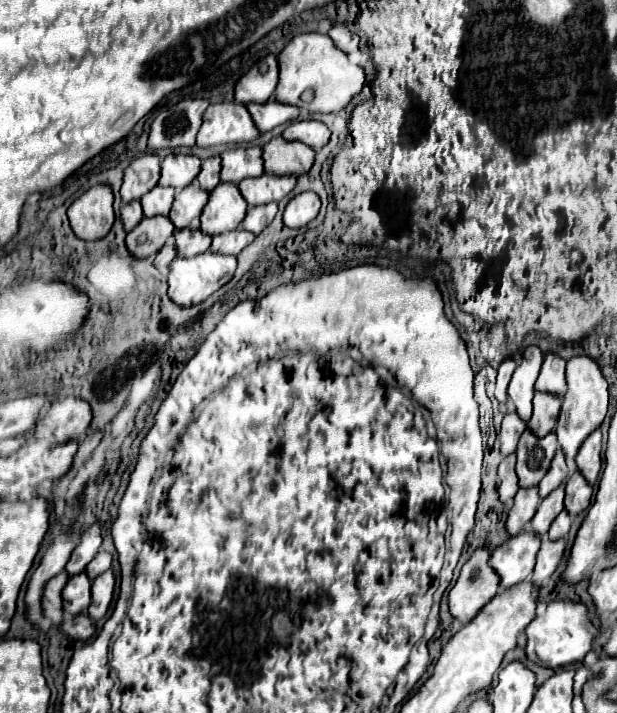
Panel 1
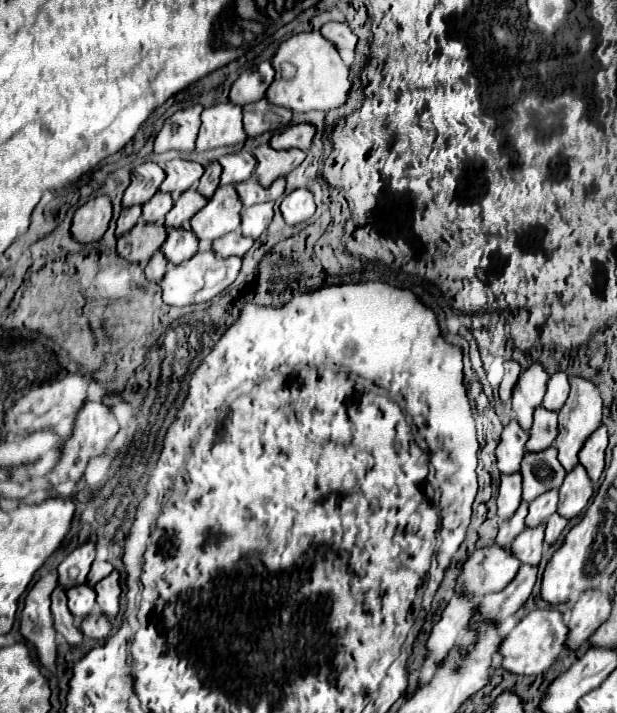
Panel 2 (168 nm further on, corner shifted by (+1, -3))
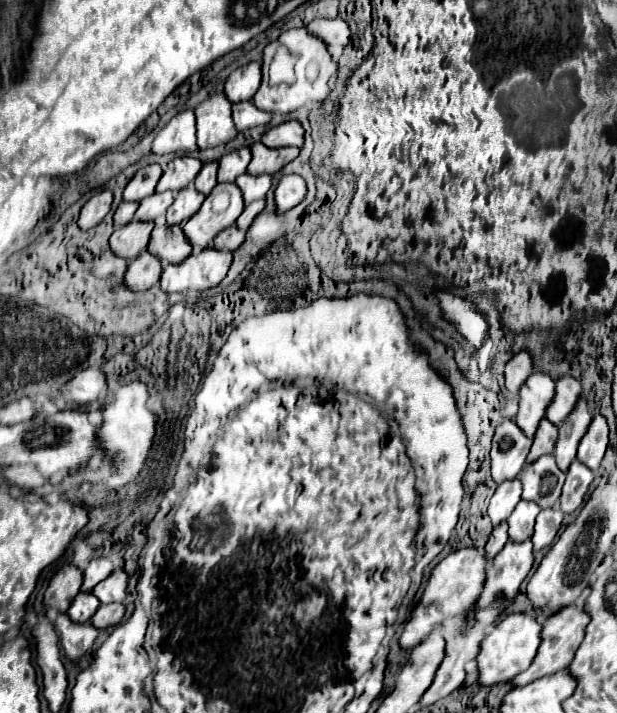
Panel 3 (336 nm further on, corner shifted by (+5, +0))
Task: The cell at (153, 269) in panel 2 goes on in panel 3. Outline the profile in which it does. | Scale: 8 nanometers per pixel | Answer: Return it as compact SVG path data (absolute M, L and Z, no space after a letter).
M145 249L145 253L139 253L139 257L129 261L121 283L125 285L125 289L131 291L147 291L159 281L159 277L161 277L161 259Z

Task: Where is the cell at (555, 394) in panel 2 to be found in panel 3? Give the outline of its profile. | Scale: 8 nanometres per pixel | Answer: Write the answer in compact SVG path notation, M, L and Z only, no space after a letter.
M563 377L557 379L557 389L555 389L555 399L547 409L547 419L553 425L559 425L575 407L575 403L581 399L583 387L575 377Z

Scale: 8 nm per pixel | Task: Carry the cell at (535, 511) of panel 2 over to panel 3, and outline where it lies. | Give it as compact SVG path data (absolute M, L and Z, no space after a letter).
M521 501L515 511L511 513L511 517L507 519L509 523L509 539L511 541L525 541L533 535L533 525L535 525L535 517L539 513L539 507L531 501Z

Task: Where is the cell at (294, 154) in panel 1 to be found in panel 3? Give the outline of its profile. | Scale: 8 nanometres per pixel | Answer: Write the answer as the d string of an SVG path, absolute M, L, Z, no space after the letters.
M253 143L251 145L251 163L249 163L249 173L251 175L273 175L277 173L283 165L293 161L299 155L297 147L281 147L281 149L269 149L263 143Z

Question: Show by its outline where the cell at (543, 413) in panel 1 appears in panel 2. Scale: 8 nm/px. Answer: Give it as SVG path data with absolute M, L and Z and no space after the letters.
M543 406L535 410L533 416L533 426L529 430L529 440L527 440L527 450L529 452L539 452L551 446L551 442L557 438L557 414L547 412Z

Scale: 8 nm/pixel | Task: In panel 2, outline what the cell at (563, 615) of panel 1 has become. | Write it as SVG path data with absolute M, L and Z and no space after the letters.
M535 610L527 614L513 630L511 634L501 642L499 652L503 654L503 668L515 674L543 674L549 670L563 652L567 652L567 638L569 628L563 620L563 614L559 610Z

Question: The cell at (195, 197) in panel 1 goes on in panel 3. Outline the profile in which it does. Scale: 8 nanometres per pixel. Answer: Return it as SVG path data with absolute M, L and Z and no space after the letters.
M193 185L185 187L177 193L175 203L167 209L167 225L183 225L193 217L193 213L201 207L205 201L205 195L199 193Z

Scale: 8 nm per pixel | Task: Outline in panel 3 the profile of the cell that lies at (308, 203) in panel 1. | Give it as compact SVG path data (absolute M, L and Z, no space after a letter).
M283 175L275 189L277 213L285 213L305 197L305 181L299 175Z

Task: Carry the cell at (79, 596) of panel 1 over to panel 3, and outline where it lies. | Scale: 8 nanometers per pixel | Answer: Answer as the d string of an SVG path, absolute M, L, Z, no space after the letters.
M79 593L79 595L73 599L67 615L69 615L69 619L75 621L75 623L87 623L87 621L95 615L97 607L99 607L99 601L97 601L95 595L91 595L91 593Z

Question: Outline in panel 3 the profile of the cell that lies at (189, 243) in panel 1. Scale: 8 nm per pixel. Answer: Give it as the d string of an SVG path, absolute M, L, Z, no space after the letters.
M165 225L165 227L155 227L151 231L147 251L153 255L157 253L161 259L169 263L179 263L191 255L191 243L187 241L179 225L173 225L173 227Z

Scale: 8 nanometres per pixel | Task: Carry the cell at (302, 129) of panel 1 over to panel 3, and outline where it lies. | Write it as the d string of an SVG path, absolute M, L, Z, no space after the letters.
M287 121L281 123L269 131L263 133L261 139L263 145L271 147L271 149L279 149L279 147L301 147L303 145L303 127L299 121Z

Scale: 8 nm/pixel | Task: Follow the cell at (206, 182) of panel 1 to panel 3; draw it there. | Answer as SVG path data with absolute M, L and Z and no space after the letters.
M211 161L211 163L205 163L203 169L199 171L195 179L195 187L199 193L209 195L215 185L217 185L217 161Z

